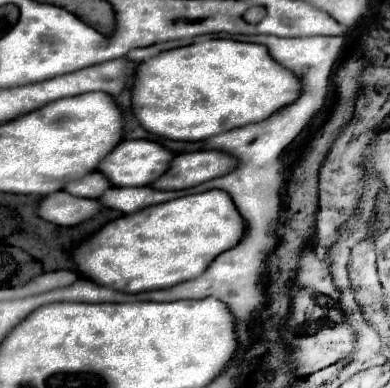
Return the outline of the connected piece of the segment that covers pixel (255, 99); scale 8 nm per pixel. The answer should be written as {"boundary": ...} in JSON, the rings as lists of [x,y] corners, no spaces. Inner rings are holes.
{"boundary":[[[206,40],[162,52],[140,64],[132,90],[132,110],[152,134],[200,142],[246,124],[256,124],[302,96],[300,78],[274,62],[268,48],[236,40]]]}

